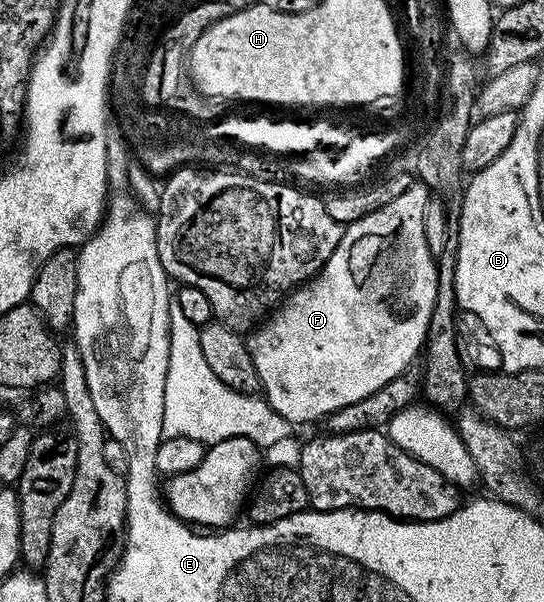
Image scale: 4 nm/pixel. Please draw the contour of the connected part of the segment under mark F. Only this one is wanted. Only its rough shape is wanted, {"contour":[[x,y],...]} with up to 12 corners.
{"contour":[[428,192],[343,230],[249,332],[291,425],[376,393],[423,350]]}

